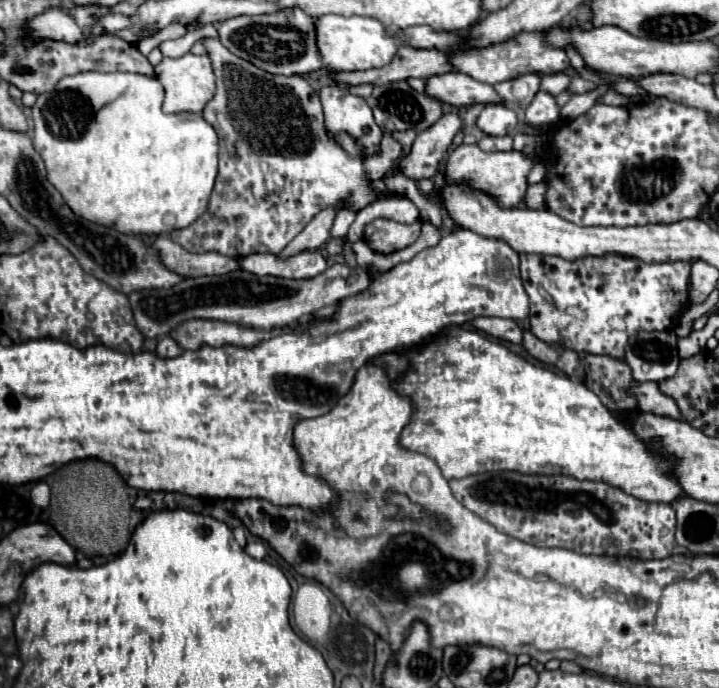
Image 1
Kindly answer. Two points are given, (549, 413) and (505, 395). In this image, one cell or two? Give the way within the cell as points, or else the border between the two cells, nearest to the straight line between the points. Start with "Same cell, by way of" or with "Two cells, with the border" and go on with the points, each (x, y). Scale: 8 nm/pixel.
Same cell, by way of (543, 412)

